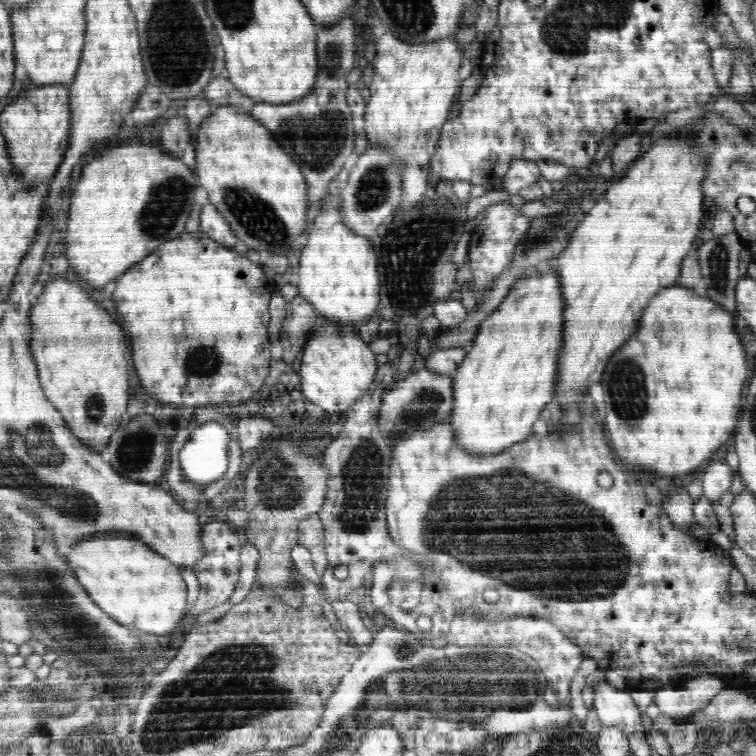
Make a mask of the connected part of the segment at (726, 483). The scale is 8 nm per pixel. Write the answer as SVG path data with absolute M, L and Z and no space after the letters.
M720 460L712 461L704 470L702 476L703 495L710 502L718 501L724 492L730 491L732 480L738 474L728 463L720 462Z

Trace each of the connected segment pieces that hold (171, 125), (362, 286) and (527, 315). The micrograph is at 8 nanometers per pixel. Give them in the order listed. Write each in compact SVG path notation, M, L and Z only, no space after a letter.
M172 115L162 127L160 146L175 158L182 158L191 145L191 129L185 116Z
M328 195L324 200L322 212L314 219L308 229L302 246L298 250L298 266L296 272L300 277L298 280L299 295L322 316L322 322L364 322L364 318L372 316L377 310L380 298L378 298L379 275L377 270L377 258L372 243L368 237L360 236L344 225L340 197Z
M556 268L550 270L550 272L535 272L531 270L532 274L526 276L521 282L516 282L511 285L511 289L504 297L504 300L490 313L486 320L483 320L479 324L477 334L468 349L467 354L462 360L462 364L459 364L458 370L455 372L455 376L452 377L453 392L452 392L452 405L450 426L454 431L454 440L458 443L458 446L462 447L462 450L466 451L466 454L478 455L478 457L485 457L488 455L497 455L499 452L505 451L508 447L512 447L513 444L521 443L526 440L533 433L534 424L541 416L546 404L550 404L554 400L554 374L555 369L558 368L558 348L562 348L562 330L564 326L560 324L560 318L562 318L562 300L560 300L561 292L558 283L558 275Z

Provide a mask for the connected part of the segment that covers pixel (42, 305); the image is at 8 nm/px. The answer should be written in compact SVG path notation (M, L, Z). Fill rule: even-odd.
M54 278L44 286L42 296L30 312L31 351L38 366L38 376L43 393L49 402L64 416L66 426L77 439L92 450L104 450L108 440L120 428L120 422L128 422L122 416L128 406L128 360L132 358L130 342L110 314L74 282L66 278Z

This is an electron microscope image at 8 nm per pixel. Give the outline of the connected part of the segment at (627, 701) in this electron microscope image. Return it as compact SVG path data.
M608 680L594 687L594 708L603 727L616 727L625 733L644 733L641 714L630 693L618 690Z

